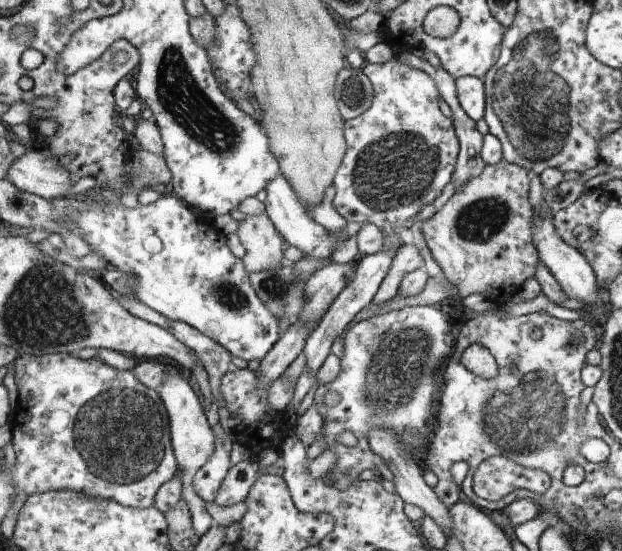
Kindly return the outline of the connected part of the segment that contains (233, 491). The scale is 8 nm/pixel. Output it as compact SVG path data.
M252 458L235 464L225 476L219 491L216 503L218 505L235 505L246 501L253 484L261 477L259 463Z

